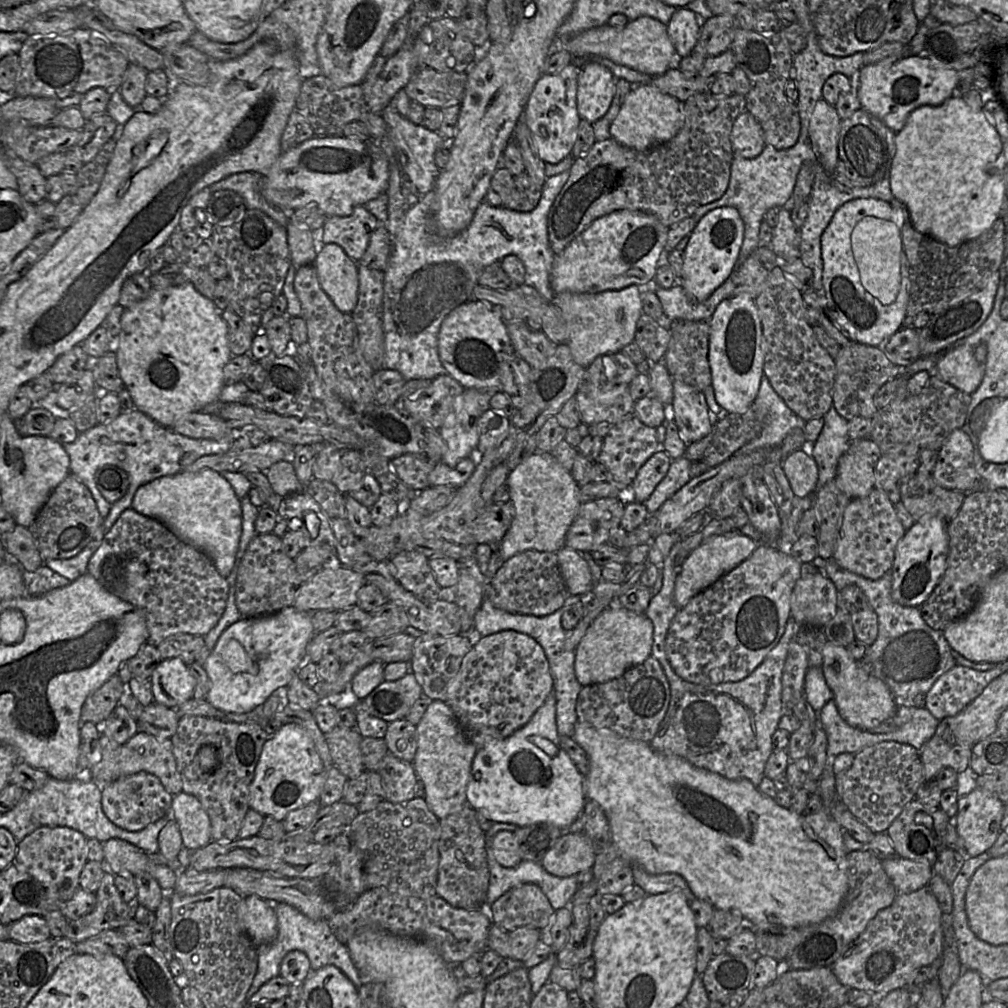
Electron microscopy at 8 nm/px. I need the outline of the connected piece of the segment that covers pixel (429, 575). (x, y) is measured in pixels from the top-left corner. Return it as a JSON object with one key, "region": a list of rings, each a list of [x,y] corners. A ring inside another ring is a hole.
{"region":[[[402,551],[389,561],[389,569],[396,581],[420,599],[435,601],[441,589],[428,565],[428,559],[417,551]]]}

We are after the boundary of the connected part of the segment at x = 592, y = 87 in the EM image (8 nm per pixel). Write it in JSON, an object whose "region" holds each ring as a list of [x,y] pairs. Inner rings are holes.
{"region":[[[592,60],[579,68],[576,106],[581,119],[592,124],[608,111],[616,79],[607,67]]]}

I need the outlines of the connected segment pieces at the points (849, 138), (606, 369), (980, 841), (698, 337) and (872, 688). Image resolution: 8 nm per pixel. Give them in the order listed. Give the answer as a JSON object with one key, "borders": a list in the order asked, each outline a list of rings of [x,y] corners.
{"borders":[[[[858,109],[850,117],[841,121],[838,135],[838,160],[835,172],[844,176],[856,187],[867,187],[883,179],[888,167],[889,148],[884,137],[872,126],[872,116],[864,109]]],[[[622,352],[596,357],[585,368],[575,394],[581,413],[581,422],[587,425],[599,422],[613,425],[624,415],[632,412],[635,401],[630,394],[630,383],[637,373],[636,364]]],[[[976,787],[970,794],[959,797],[957,815],[950,819],[954,819],[957,832],[964,842],[967,857],[978,856],[994,845],[1002,832],[1004,805],[994,794],[979,787]]],[[[672,320],[670,341],[661,359],[673,379],[692,385],[700,391],[703,391],[712,383],[708,360],[709,333],[709,320]]],[[[826,642],[822,670],[839,714],[850,726],[870,730],[888,719],[894,720],[898,705],[891,690],[881,679],[859,668],[846,647]]]]}

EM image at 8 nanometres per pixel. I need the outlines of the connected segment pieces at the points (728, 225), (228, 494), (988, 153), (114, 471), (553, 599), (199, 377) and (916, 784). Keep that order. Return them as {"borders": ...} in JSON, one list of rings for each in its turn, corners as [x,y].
{"borders":[[[[717,207],[697,221],[684,249],[680,277],[682,287],[691,298],[697,301],[707,299],[736,269],[743,235],[744,224],[734,207]]],[[[182,470],[163,476],[138,488],[131,508],[137,513],[158,520],[178,539],[205,552],[218,573],[227,578],[235,563],[242,532],[240,499],[230,483],[217,471]]],[[[953,96],[938,106],[922,105],[909,114],[904,127],[896,133],[894,141],[896,151],[891,161],[891,192],[895,198],[907,206],[910,212],[910,220],[917,231],[929,235],[948,246],[957,246],[979,237],[988,230],[999,217],[1001,218],[1001,208],[1007,199],[1005,188],[1005,153],[1001,137],[996,128],[988,121],[984,113],[984,107],[982,111],[974,110],[962,98]]],[[[105,464],[95,473],[95,484],[101,495],[113,504],[120,500],[129,488],[129,476],[122,468]]],[[[528,550],[504,561],[485,583],[485,598],[496,608],[512,614],[546,616],[556,611],[566,597],[554,552]]],[[[191,283],[151,288],[146,298],[125,308],[120,319],[116,355],[120,377],[131,395],[135,409],[163,427],[171,427],[187,413],[201,411],[207,404],[219,400],[225,385],[223,369],[232,356],[228,346],[228,326],[221,316],[222,312]]],[[[884,741],[863,749],[855,755],[850,769],[835,777],[837,794],[852,814],[874,833],[887,832],[904,807],[915,799],[924,781],[919,750],[896,741]]]]}

